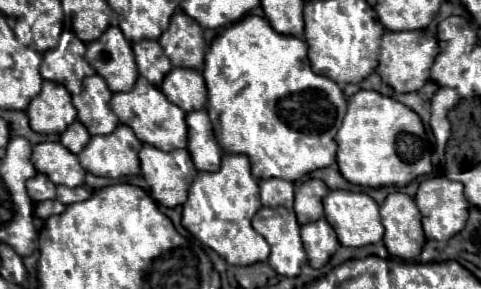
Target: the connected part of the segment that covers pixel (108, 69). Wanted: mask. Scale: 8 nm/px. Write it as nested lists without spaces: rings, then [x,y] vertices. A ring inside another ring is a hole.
[[[109,27],[99,39],[87,45],[85,59],[101,75],[113,93],[131,91],[139,77],[131,43],[119,27]]]

